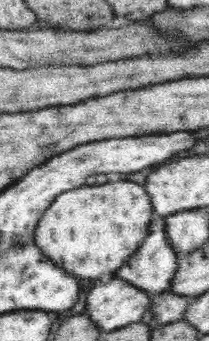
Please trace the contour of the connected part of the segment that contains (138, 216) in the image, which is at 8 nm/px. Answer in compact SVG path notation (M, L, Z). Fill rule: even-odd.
M120 180L98 186L85 184L84 188L60 194L34 229L35 246L56 266L80 279L102 281L113 276L142 246L150 232L153 206L142 186Z

